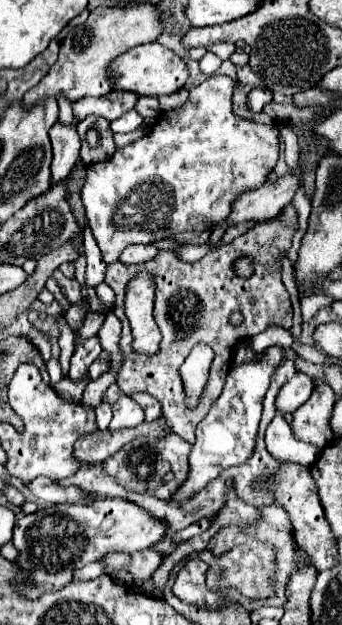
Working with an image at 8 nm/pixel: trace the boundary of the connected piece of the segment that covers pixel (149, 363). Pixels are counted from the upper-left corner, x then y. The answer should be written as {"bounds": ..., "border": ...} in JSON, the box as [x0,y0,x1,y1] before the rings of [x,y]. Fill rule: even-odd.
{"bounds":[104,204,296,444],"border":[[[288,204],[282,214],[272,222],[260,223],[254,226],[246,234],[238,236],[234,242],[224,244],[204,258],[196,262],[182,262],[172,252],[160,252],[154,262],[146,262],[142,266],[136,264],[122,264],[112,262],[106,270],[104,282],[116,292],[116,316],[122,322],[122,338],[120,338],[120,350],[124,356],[124,362],[118,370],[116,382],[122,388],[124,394],[132,392],[148,392],[152,394],[160,404],[162,412],[166,416],[166,424],[170,430],[178,436],[182,436],[186,442],[194,444],[194,430],[198,422],[208,414],[214,400],[220,396],[224,388],[224,378],[230,370],[230,360],[234,356],[234,346],[250,339],[276,324],[284,330],[292,330],[292,316],[294,308],[290,302],[290,294],[286,292],[282,280],[280,280],[280,254],[288,252],[292,234],[296,228],[296,212],[292,204]],[[238,258],[252,258],[254,270],[248,278],[240,278],[234,270],[234,262]],[[144,268],[150,270],[154,276],[154,320],[162,332],[162,342],[158,354],[140,354],[132,350],[132,338],[129,322],[124,314],[124,296],[126,286],[134,274],[140,274]],[[240,310],[244,316],[239,326],[230,326],[228,316],[230,312]],[[204,342],[214,350],[214,372],[208,374],[208,384],[202,390],[202,396],[194,408],[186,406],[186,394],[184,384],[180,380],[180,366],[188,358],[194,344]]]}

